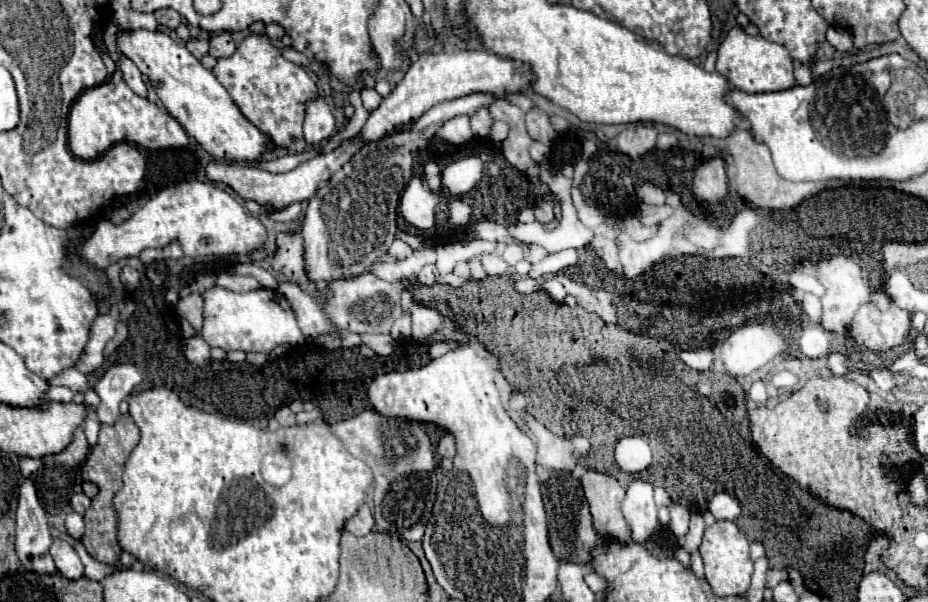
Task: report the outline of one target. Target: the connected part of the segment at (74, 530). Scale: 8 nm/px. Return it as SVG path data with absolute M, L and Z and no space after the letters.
M76 512L68 514L68 516L66 516L66 530L68 530L68 534L70 534L72 538L78 540L78 538L84 534L84 520L82 520L82 516L76 514Z

